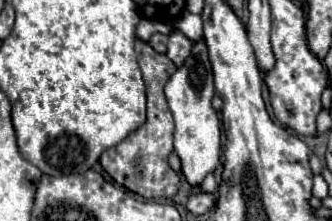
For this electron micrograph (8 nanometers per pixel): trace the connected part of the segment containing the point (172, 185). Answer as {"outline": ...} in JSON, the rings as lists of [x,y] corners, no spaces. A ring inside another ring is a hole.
{"outline":[[[136,40],[136,56],[138,56],[138,64],[140,64],[142,78],[146,84],[148,120],[142,128],[138,128],[134,134],[130,134],[126,140],[122,140],[118,146],[106,150],[100,156],[100,164],[114,178],[114,182],[144,196],[146,200],[172,198],[180,190],[180,178],[168,166],[168,154],[172,152],[174,120],[172,120],[172,114],[170,114],[166,98],[164,98],[164,86],[166,86],[168,78],[176,72],[176,66],[168,60],[166,54],[154,52],[154,48],[142,40]]]}

